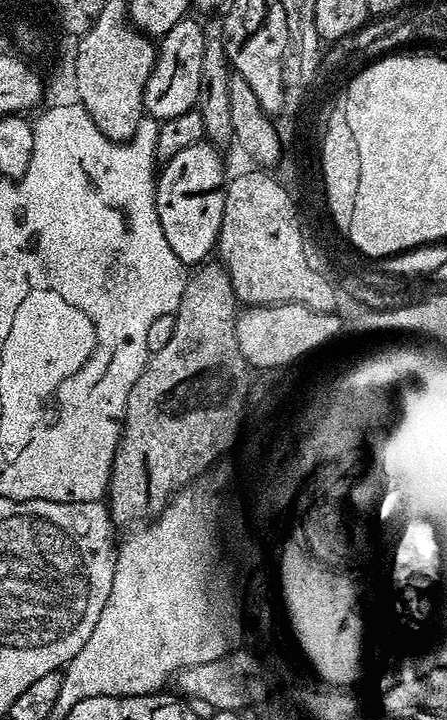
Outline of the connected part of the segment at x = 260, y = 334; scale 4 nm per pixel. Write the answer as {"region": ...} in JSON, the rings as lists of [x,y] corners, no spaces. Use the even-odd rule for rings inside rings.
{"region":[[[254,304],[236,313],[236,338],[238,350],[242,352],[245,364],[256,368],[278,368],[288,364],[314,348],[320,347],[340,330],[340,320],[335,311],[319,312],[301,304]]]}

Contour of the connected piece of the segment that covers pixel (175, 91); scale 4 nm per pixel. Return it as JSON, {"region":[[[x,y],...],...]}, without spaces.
{"region":[[[192,19],[180,20],[170,26],[165,36],[159,37],[156,61],[144,87],[144,111],[157,122],[178,118],[178,114],[186,114],[197,107],[202,82],[204,30],[200,20]]]}

